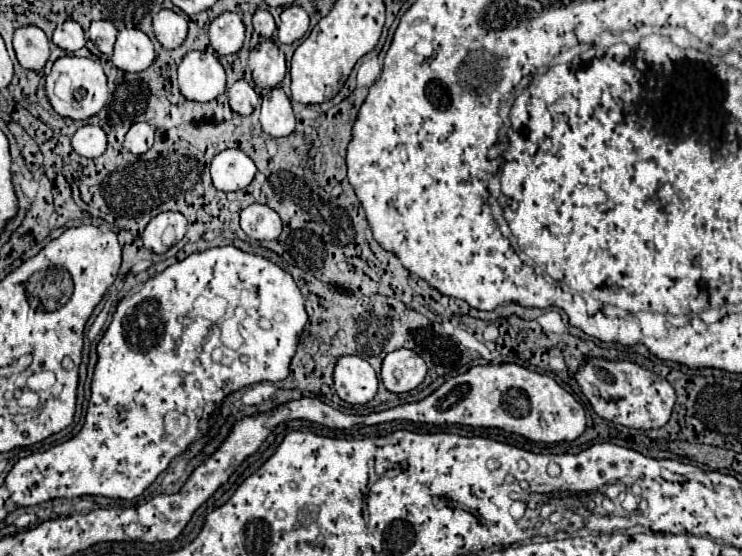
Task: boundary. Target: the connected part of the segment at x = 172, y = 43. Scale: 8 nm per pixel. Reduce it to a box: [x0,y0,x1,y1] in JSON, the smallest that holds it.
[153,9,187,49]

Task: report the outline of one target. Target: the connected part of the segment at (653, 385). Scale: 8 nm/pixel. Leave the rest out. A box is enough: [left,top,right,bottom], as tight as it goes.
[577,357,675,429]

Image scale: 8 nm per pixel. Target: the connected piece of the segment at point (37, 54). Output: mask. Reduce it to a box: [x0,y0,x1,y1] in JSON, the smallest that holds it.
[13,27,49,71]

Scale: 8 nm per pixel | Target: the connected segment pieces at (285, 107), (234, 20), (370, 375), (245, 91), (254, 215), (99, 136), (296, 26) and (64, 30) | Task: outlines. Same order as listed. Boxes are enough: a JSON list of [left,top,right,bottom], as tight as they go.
[[261,87,295,137],[209,13,245,55],[335,355,377,405],[227,81,257,115],[241,205,281,241],[73,125,107,159],[277,5,309,43],[53,21,85,51]]

